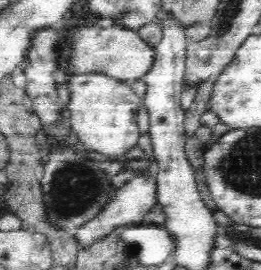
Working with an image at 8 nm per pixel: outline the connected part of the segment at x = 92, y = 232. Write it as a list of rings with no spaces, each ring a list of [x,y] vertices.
[[[138,173],[124,183],[114,194],[114,198],[110,200],[110,204],[106,208],[102,208],[102,212],[93,220],[86,222],[81,228],[72,231],[76,243],[81,249],[90,248],[90,244],[94,244],[109,236],[116,228],[134,227],[142,223],[144,216],[152,210],[152,206],[157,203],[157,179],[156,177]]]

